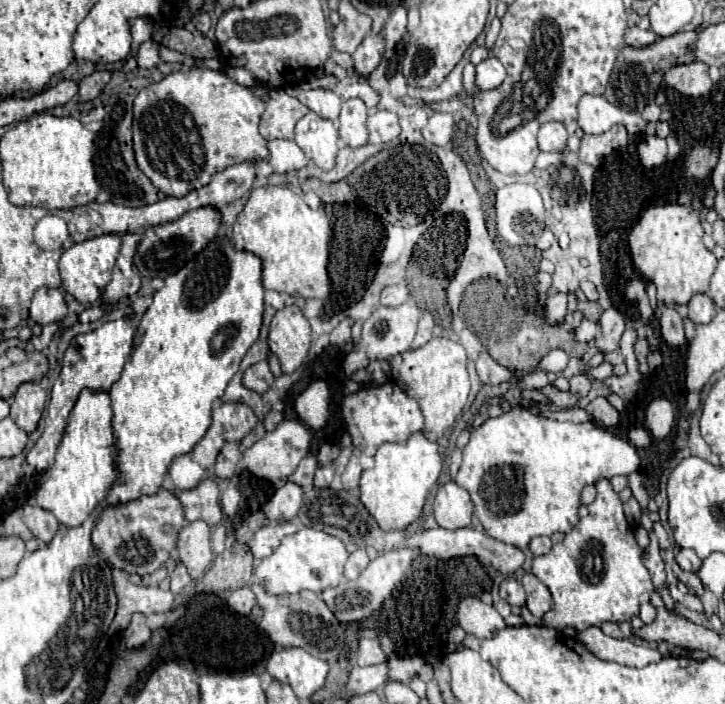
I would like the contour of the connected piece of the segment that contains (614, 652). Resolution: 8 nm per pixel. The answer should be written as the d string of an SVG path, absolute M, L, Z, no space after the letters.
M590 626L590 628L582 630L582 632L576 632L576 638L590 652L594 652L598 658L618 662L618 664L624 664L624 666L632 666L632 668L642 668L646 664L658 662L658 660L668 656L686 656L688 654L682 648L674 648L672 654L660 654L658 650L634 644L632 640L610 638L596 626Z

